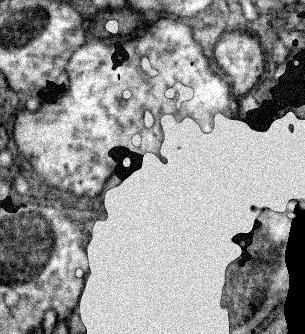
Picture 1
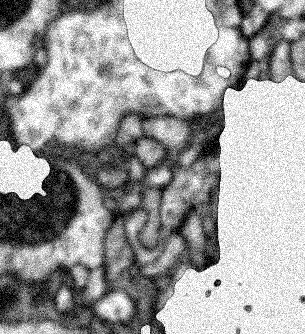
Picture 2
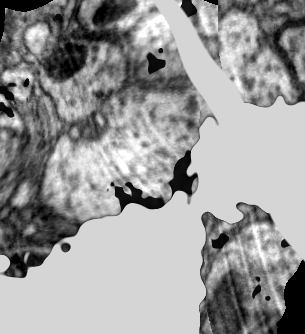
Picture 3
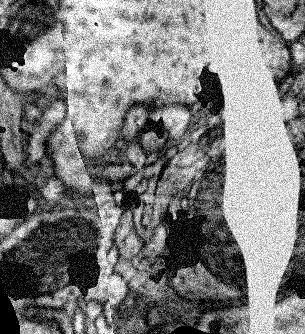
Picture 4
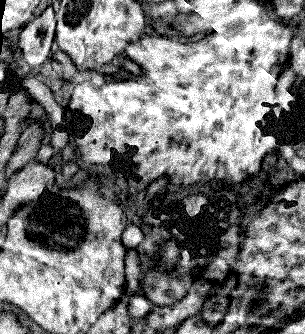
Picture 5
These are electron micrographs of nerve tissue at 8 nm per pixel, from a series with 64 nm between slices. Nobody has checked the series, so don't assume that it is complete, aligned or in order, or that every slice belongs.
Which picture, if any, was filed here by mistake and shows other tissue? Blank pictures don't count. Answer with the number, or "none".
none

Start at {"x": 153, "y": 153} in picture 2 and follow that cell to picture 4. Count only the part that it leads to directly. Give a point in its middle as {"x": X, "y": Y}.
{"x": 152, "y": 141}

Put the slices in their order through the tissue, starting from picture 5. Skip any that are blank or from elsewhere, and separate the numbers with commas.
5, 3, 1, 2, 4

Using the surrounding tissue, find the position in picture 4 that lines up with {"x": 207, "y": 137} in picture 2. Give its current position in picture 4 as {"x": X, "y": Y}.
{"x": 206, "y": 130}

